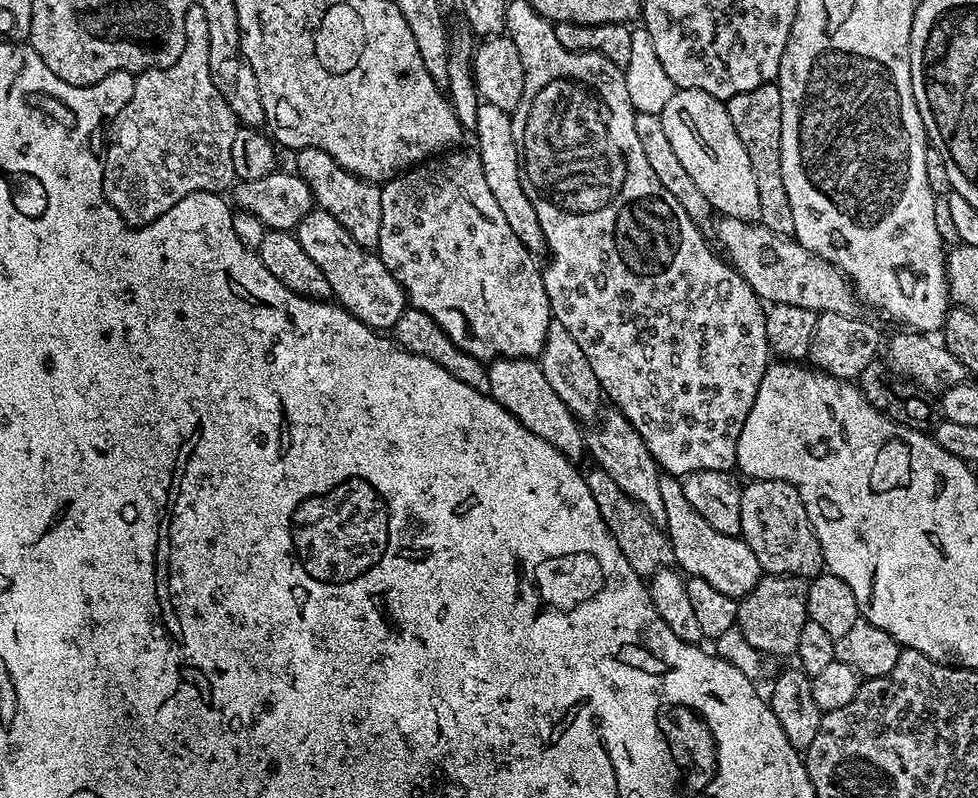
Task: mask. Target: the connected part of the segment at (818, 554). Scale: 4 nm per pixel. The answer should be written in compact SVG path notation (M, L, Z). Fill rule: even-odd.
M753 480L743 485L740 536L750 546L750 550L754 550L754 558L758 558L761 569L767 575L815 578L825 571L824 555L812 529L810 518L806 514L806 506L798 494L798 490L786 482Z

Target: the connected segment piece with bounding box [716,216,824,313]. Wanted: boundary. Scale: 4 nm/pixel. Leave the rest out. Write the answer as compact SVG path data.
M724 216L716 224L716 236L724 247L723 255L739 272L761 301L769 305L802 306L816 313L812 298L812 274L822 274L821 256L803 248L792 236L774 234L765 224Z

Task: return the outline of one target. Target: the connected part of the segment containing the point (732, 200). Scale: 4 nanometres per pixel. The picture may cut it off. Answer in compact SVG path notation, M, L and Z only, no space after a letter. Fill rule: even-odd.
M682 88L674 92L659 117L678 162L694 178L694 186L713 209L723 204L756 205L758 186L754 183L750 154L746 154L746 146L742 146L742 138L738 138L738 130L730 122L725 101L693 88Z

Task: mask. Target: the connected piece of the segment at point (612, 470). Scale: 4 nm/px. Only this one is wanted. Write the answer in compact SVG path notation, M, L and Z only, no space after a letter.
M609 410L603 413L602 419L595 425L596 429L586 436L587 451L596 459L595 463L618 482L618 486L628 495L631 500L635 500L653 520L660 522L664 519L664 507L662 506L662 494L660 493L661 471L658 469L656 459L650 454L646 442L630 426L630 422L621 412Z

